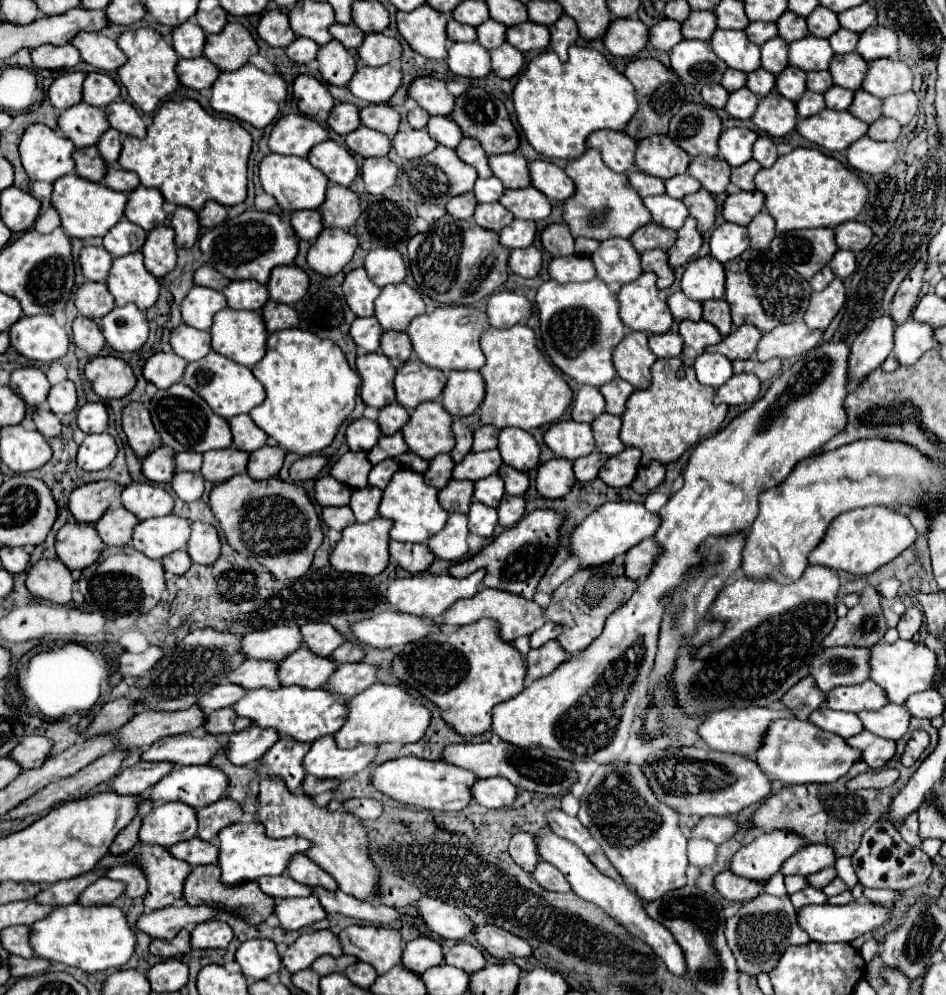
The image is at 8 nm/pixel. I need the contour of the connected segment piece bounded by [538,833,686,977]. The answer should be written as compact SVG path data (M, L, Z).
M554 833L538 835L538 851L540 851L540 857L542 857L544 861L552 863L554 867L558 867L558 869L564 873L564 877L568 879L572 891L574 891L578 897L582 897L584 901L596 903L604 913L608 913L612 919L616 919L628 933L632 933L632 935L636 935L638 939L642 939L644 943L648 943L648 947L652 947L654 955L658 955L658 957L666 963L666 967L668 967L668 971L670 971L672 975L686 977L686 963L684 963L684 951L682 951L682 947L678 947L674 935L672 935L662 923L656 923L652 917L646 915L644 905L642 905L642 901L640 901L638 895L630 893L624 885L620 885L620 883L612 881L610 877L602 875L602 873L592 865L592 861L590 861L576 845L572 845L570 841L562 839L562 837L554 835Z

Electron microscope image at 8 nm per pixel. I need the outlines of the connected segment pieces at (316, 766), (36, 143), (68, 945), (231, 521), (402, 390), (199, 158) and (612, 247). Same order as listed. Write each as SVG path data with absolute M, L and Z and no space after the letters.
M326 735L324 739L316 739L316 743L312 743L310 751L304 757L304 769L306 773L316 777L342 779L366 769L370 763L374 763L376 755L378 755L376 745L360 745L344 751L336 747L332 735Z
M42 123L30 125L20 141L22 165L32 181L54 183L62 175L74 173L74 149L70 139Z
M80 903L56 907L52 915L30 927L30 945L38 957L78 967L86 973L96 973L112 967L122 967L136 949L136 935L126 921L126 915L116 905L84 907Z
M240 473L228 481L222 481L222 483L214 485L214 489L210 491L210 509L212 509L214 517L218 519L222 533L224 533L226 541L230 543L230 547L246 557L254 557L256 561L264 563L268 567L268 571L278 579L302 577L312 563L314 551L322 545L324 535L320 529L320 519L318 519L314 505L308 499L308 495L304 493L302 487L280 481L278 477L266 479L266 481L254 481L246 473Z
M412 357L396 371L394 389L396 401L412 411L424 401L436 401L446 385L446 375L440 369L432 369Z
M164 101L144 139L126 137L118 165L140 177L144 187L154 187L174 205L200 211L212 199L226 207L246 199L246 169L252 135L236 121L208 115L198 101Z
M606 239L590 255L596 267L598 277L608 283L609 289L617 293L624 283L630 283L640 277L640 255L628 239Z

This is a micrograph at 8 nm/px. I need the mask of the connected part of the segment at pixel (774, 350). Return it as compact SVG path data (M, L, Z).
M804 321L780 325L762 335L756 347L756 359L768 361L772 357L788 359L814 349L822 339L822 331L810 331Z

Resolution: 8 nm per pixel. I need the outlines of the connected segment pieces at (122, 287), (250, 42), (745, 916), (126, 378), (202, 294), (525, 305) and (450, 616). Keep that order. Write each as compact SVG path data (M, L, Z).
M130 253L112 261L106 285L114 295L116 305L124 307L126 303L134 303L138 309L146 311L158 299L158 279L146 271L142 263L142 253Z
M226 23L218 35L208 35L204 55L220 71L236 71L248 63L248 57L258 53L258 45L250 31L240 23Z
M764 893L764 897L756 897L744 903L738 913L726 921L726 939L728 947L736 957L738 971L748 973L752 977L756 977L758 973L770 973L772 967L776 967L780 953L784 953L784 947L810 941L808 935L804 935L804 931L800 931L800 925L796 923L796 911L790 899L776 899L768 893Z
M92 357L84 367L84 375L94 393L106 401L128 395L136 385L130 365L118 357Z
M198 287L184 297L182 303L182 319L194 329L210 329L214 313L226 307L226 297L220 291L208 289L208 287Z
M498 291L488 299L488 323L494 329L510 329L512 325L526 321L532 313L532 303L516 291Z
M482 589L478 591L472 599L460 599L456 601L450 611L444 613L444 617L440 619L444 625L468 625L468 623L476 623L480 619L494 619L500 623L500 633L504 637L504 641L514 641L520 635L528 635L534 633L540 625L546 623L544 619L544 609L528 599L520 599L520 595L512 595L508 591L496 591L496 589Z

